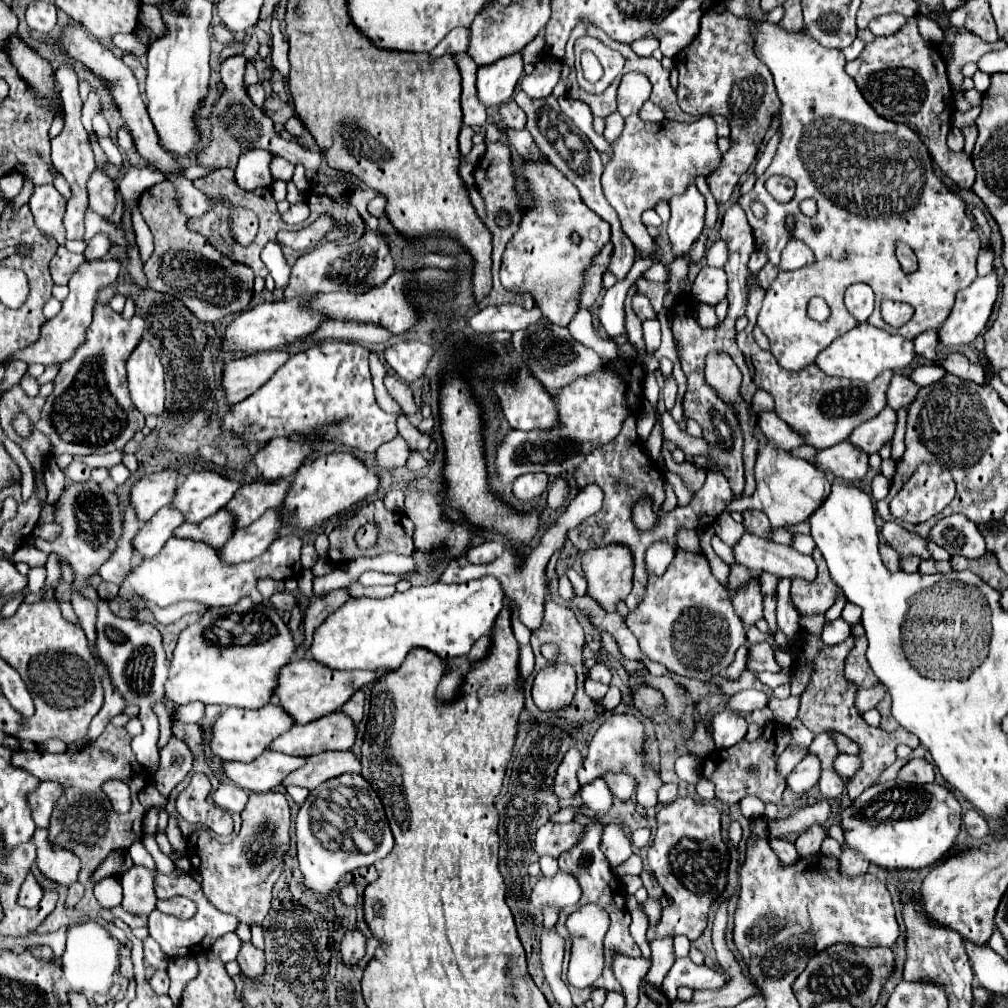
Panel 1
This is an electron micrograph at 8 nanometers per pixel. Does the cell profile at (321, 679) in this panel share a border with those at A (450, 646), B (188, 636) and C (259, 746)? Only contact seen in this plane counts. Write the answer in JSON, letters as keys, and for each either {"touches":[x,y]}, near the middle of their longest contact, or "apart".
{"A":{"touches":[344,669]},"B":{"touches":[278,676]},"C":{"touches":[284,710]}}

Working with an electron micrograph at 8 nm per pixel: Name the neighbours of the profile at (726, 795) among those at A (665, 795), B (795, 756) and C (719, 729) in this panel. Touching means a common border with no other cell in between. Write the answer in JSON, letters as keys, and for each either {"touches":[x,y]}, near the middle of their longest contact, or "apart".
{"A":"apart","B":{"touches":[776,768]},"C":{"touches":[730,746]}}

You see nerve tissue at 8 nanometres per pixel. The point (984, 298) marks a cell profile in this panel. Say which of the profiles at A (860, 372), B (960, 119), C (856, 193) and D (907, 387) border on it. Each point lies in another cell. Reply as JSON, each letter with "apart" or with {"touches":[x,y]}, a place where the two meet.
{"A":"apart","B":"apart","C":{"touches":[954,302]},"D":"apart"}

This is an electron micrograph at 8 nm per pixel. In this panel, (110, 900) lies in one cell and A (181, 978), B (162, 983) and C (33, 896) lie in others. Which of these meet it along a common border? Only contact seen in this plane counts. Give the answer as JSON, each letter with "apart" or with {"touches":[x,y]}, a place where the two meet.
{"A":"apart","B":"apart","C":"apart"}

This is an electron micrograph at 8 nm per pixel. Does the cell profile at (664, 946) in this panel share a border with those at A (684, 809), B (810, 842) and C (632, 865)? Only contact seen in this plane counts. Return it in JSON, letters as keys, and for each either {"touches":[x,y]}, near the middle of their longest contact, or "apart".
{"A":{"touches":[662,937]},"B":"apart","C":"apart"}

